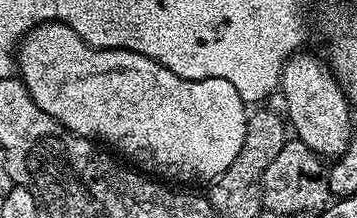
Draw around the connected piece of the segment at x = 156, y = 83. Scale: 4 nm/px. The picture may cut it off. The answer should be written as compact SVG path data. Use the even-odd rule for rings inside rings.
M42 22L40 26L34 26L26 34L17 47L17 74L27 86L29 96L33 96L37 108L41 108L46 114L53 116L53 120L61 123L66 130L71 130L78 138L89 138L96 144L102 144L114 151L116 155L124 154L124 156L119 156L124 159L132 158L132 160L127 159L132 163L144 162L148 166L146 169L152 175L163 180L176 178L179 182L210 184L221 176L221 172L225 172L225 168L229 168L229 164L233 164L233 160L237 160L237 152L241 152L241 144L245 144L249 106L248 103L241 100L241 96L237 96L237 88L233 88L233 84L229 84L229 80L217 80L216 78L206 78L200 82L185 80L181 76L169 72L169 68L157 64L157 60L149 60L149 56L141 56L132 50L101 50L97 46L91 46L84 38L77 36L77 32L73 32L73 28L69 28L64 22Z

